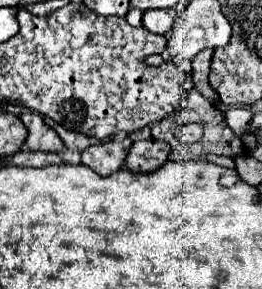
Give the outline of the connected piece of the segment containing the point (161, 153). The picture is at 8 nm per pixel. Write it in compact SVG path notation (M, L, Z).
M147 139L147 141L137 141L133 143L125 167L129 171L139 171L139 173L149 173L159 169L167 159L169 159L169 143L157 141L157 139Z

